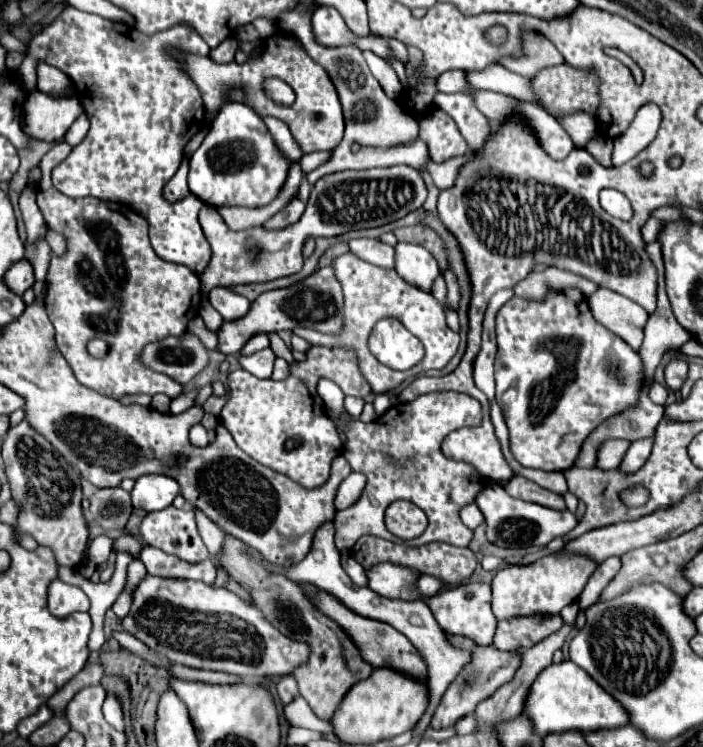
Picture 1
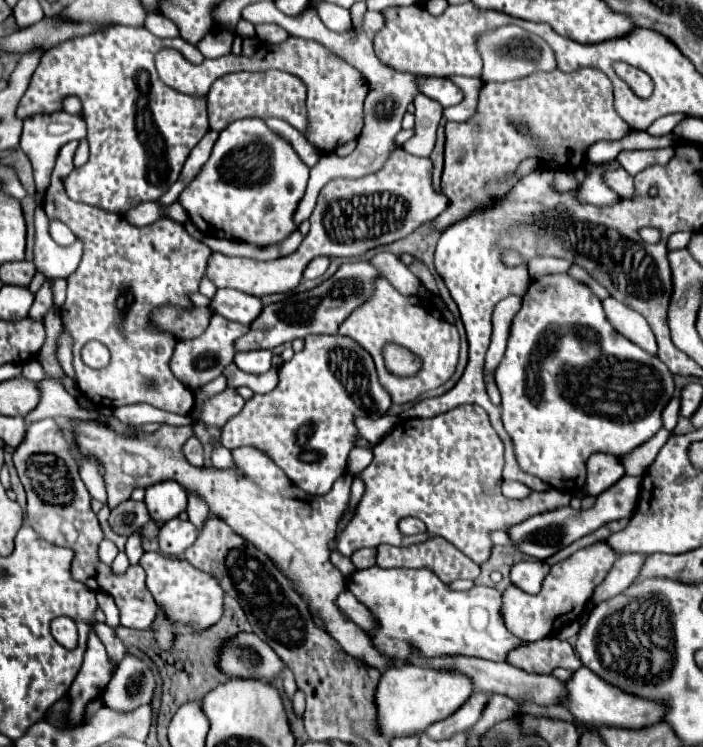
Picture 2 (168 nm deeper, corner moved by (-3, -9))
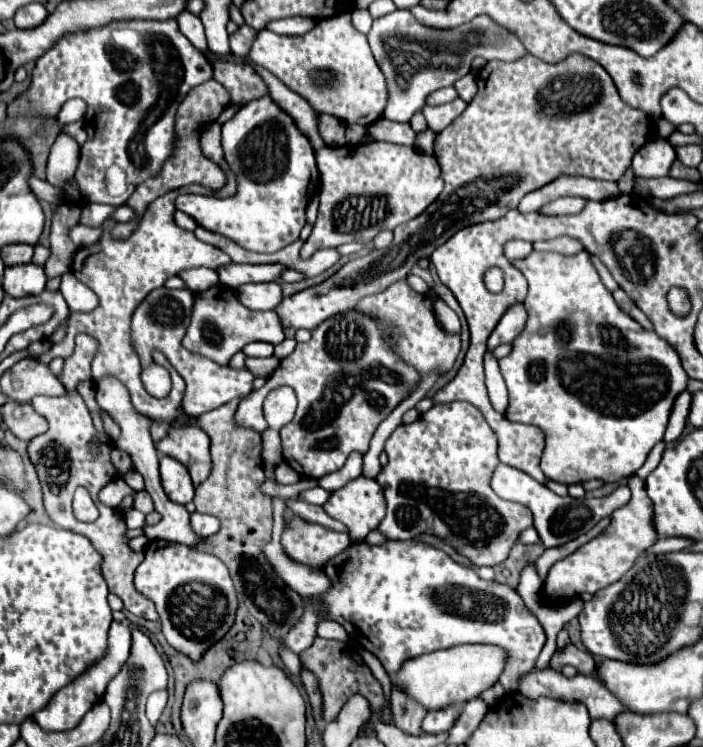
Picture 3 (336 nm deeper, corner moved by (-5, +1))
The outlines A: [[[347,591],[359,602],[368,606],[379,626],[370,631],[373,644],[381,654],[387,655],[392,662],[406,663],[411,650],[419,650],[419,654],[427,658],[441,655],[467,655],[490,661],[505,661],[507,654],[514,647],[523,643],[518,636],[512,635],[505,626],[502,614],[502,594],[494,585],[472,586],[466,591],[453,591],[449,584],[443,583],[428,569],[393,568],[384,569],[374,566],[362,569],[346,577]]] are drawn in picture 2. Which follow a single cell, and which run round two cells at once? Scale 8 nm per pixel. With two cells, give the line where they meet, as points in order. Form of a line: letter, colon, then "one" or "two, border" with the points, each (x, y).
A: one

